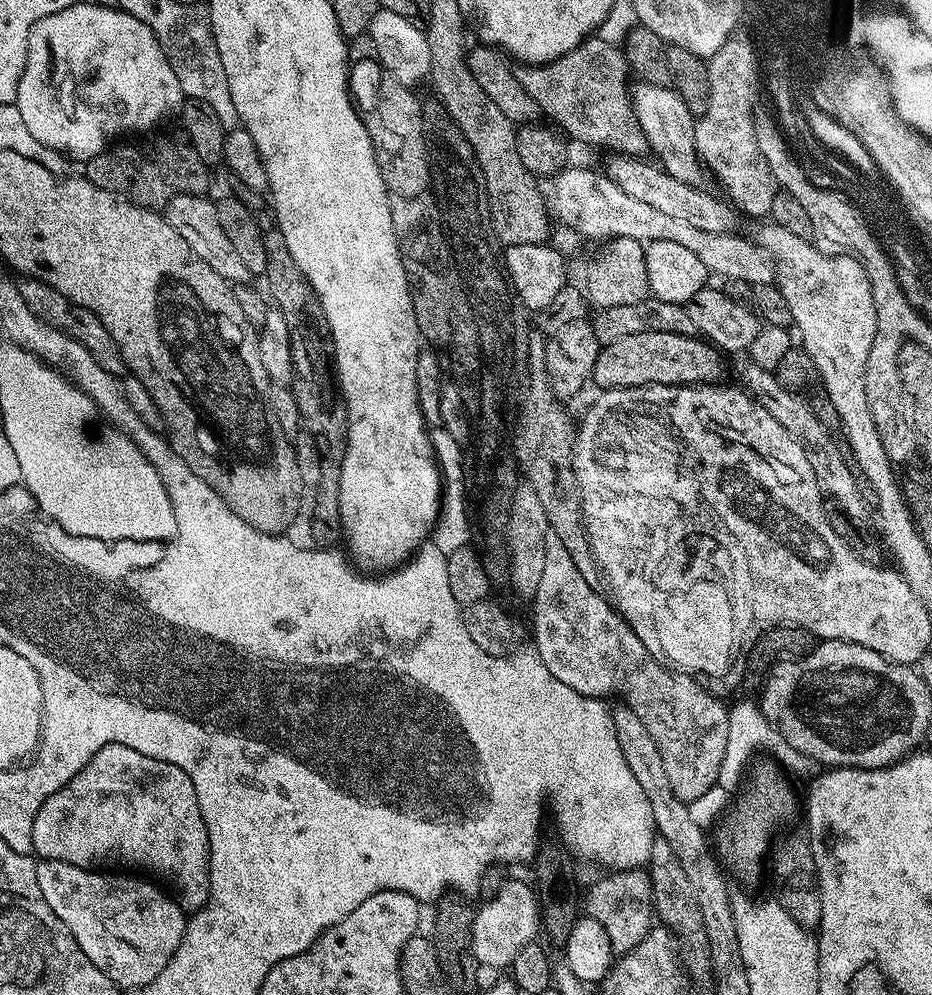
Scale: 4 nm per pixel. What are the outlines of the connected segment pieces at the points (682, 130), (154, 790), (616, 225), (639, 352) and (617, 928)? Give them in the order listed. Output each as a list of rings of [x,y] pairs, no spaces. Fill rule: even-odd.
[[[640,82],[631,89],[630,103],[642,134],[646,134],[649,153],[660,159],[656,159],[659,167],[679,182],[699,185],[702,165],[696,154],[696,143],[694,142],[696,120],[690,114],[690,110],[686,110],[686,102],[682,102],[676,89],[663,84]]]
[[[107,744],[106,746],[102,746],[102,750],[98,750],[98,754],[94,754],[94,758],[90,758],[90,762],[86,762],[86,766],[82,770],[78,770],[78,774],[74,774],[74,778],[70,778],[70,782],[66,782],[66,786],[62,786],[57,792],[50,794],[44,799],[42,806],[38,810],[38,814],[34,818],[34,826],[32,827],[32,852],[41,860],[57,860],[58,862],[73,864],[79,868],[91,868],[93,870],[131,870],[133,873],[143,874],[145,877],[151,878],[153,881],[163,885],[163,887],[174,897],[176,903],[188,914],[196,912],[199,908],[204,907],[204,903],[208,901],[208,895],[210,894],[208,835],[206,834],[206,822],[202,818],[202,810],[198,806],[198,794],[194,794],[194,782],[190,782],[190,778],[186,778],[186,770],[178,770],[178,766],[174,766],[170,762],[162,762],[158,758],[150,758],[146,754],[138,754],[138,750],[134,750],[130,746],[122,746],[121,744]]]
[[[570,164],[556,173],[552,183],[554,183],[554,188],[552,196],[550,192],[550,198],[551,201],[552,198],[554,200],[554,202],[552,201],[552,210],[555,217],[557,214],[564,225],[586,238],[602,238],[601,240],[616,239],[618,237],[634,238],[635,241],[643,244],[656,240],[675,242],[693,251],[701,259],[702,264],[708,268],[709,273],[718,274],[720,278],[746,280],[753,286],[768,283],[771,285],[776,279],[776,265],[772,253],[753,239],[749,237],[746,239],[740,236],[741,234],[701,230],[689,225],[686,221],[670,217],[670,215],[662,213],[659,209],[655,209],[655,207],[625,194],[603,171],[596,172],[590,168]]]
[[[643,332],[642,334],[630,334],[627,338],[618,338],[618,342],[610,342],[601,347],[598,358],[594,362],[591,383],[593,385],[597,384],[597,389],[600,390],[610,388],[637,388],[638,386],[646,386],[647,384],[715,384],[721,379],[720,359],[722,359],[721,353],[699,335],[687,336],[686,334],[674,334],[673,332]]]
[[[629,868],[608,874],[605,880],[598,881],[585,894],[582,912],[602,926],[613,953],[623,954],[634,950],[634,946],[638,946],[638,942],[642,942],[642,938],[646,938],[646,934],[654,927],[652,887],[647,871],[644,868]]]

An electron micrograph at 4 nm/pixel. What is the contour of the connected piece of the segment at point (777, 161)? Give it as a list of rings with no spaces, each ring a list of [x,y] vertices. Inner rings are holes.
[[[757,115],[753,119],[752,125],[754,126],[754,138],[758,144],[758,150],[770,170],[772,179],[783,191],[793,195],[795,201],[806,210],[811,239],[821,249],[835,250],[837,253],[853,256],[863,266],[864,273],[868,275],[868,281],[872,284],[872,298],[876,312],[876,333],[870,346],[869,360],[866,362],[868,374],[865,377],[864,385],[879,393],[886,383],[886,373],[898,366],[896,353],[900,352],[902,346],[916,343],[912,334],[902,331],[904,328],[908,328],[908,324],[904,324],[904,316],[896,316],[896,312],[900,312],[900,304],[905,304],[908,301],[900,288],[896,270],[888,253],[881,247],[876,236],[865,232],[863,224],[860,224],[860,221],[852,216],[852,209],[848,208],[846,201],[840,202],[845,193],[840,190],[831,192],[828,188],[819,188],[814,181],[804,177],[799,162],[792,157],[792,152],[788,149],[789,141],[779,123],[771,115],[768,116]],[[881,328],[888,328],[888,332],[882,332]],[[892,328],[897,328],[899,331],[892,332]]]

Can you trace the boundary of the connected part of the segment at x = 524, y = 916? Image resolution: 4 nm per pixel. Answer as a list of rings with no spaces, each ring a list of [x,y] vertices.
[[[508,878],[498,890],[498,894],[487,897],[483,903],[480,909],[475,909],[472,918],[472,956],[477,965],[507,969],[514,954],[518,954],[522,946],[533,943],[541,929],[541,907],[537,893],[529,881],[527,884],[524,880]]]

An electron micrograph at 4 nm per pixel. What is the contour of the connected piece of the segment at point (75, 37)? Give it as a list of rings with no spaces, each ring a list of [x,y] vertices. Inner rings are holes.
[[[73,2],[66,10],[58,10],[58,14],[50,14],[38,22],[34,22],[34,26],[30,30],[28,57],[18,86],[15,105],[18,114],[22,114],[22,119],[26,121],[26,127],[30,129],[30,134],[34,134],[34,138],[38,138],[38,142],[50,146],[65,157],[73,156],[74,159],[80,160],[79,162],[87,162],[109,147],[113,143],[114,136],[120,136],[123,132],[132,132],[135,128],[152,128],[159,120],[164,120],[167,116],[175,117],[184,107],[185,99],[182,86],[178,86],[178,74],[174,74],[158,38],[152,33],[150,26],[146,26],[146,22],[134,18],[129,12],[123,12],[118,6],[107,8],[104,4]]]

